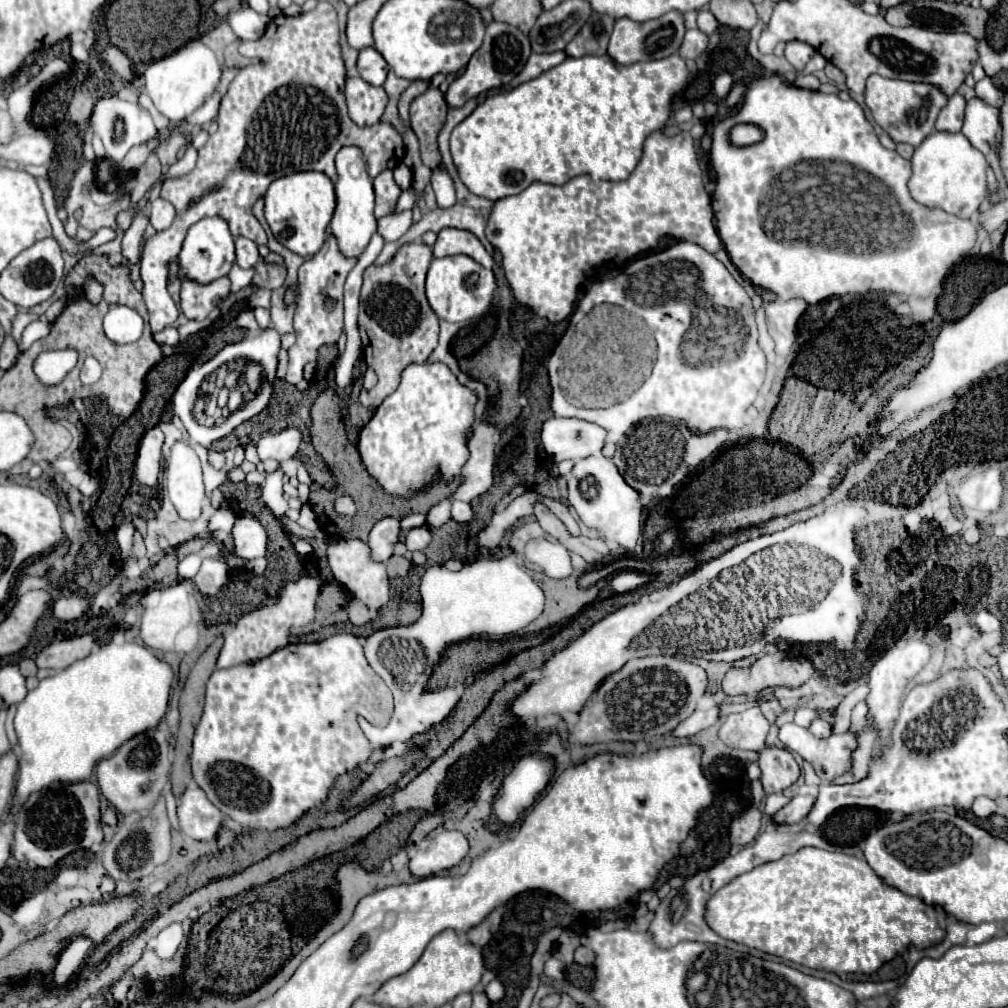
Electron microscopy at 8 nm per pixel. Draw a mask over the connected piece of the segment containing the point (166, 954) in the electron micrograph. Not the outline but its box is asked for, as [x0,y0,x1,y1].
[150,923,184,959]

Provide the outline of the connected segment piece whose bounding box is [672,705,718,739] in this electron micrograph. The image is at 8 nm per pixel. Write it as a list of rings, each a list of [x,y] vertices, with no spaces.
[[[712,705],[708,709],[696,709],[688,719],[684,719],[674,731],[672,737],[684,739],[684,737],[692,737],[704,729],[708,729],[710,725],[714,725],[718,721],[718,707]]]

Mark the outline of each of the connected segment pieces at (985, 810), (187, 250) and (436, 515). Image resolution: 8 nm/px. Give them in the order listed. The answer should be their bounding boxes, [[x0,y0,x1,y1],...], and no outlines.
[[972,797,996,819],[178,217,234,285],[426,499,452,529]]

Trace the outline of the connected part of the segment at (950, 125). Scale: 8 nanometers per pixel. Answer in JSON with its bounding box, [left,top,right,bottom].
[936,95,966,133]

